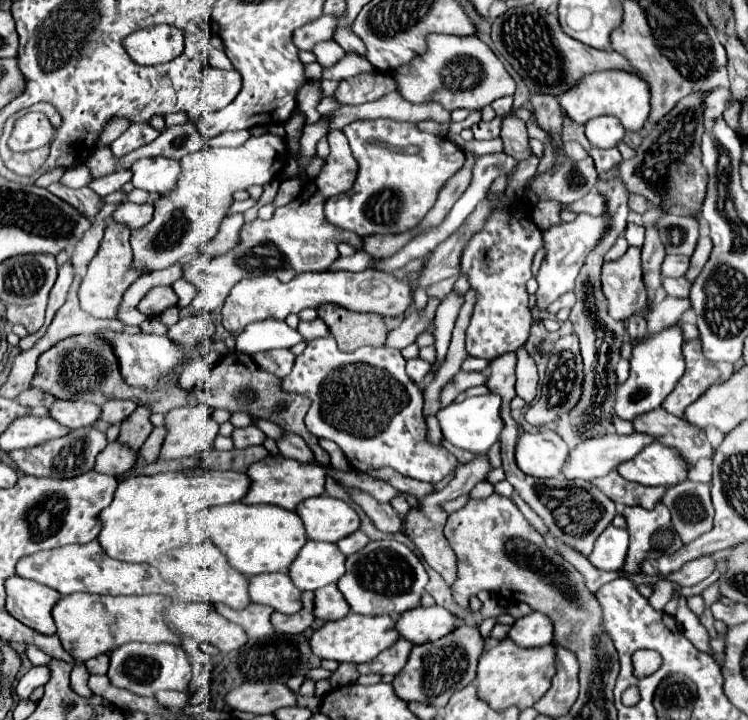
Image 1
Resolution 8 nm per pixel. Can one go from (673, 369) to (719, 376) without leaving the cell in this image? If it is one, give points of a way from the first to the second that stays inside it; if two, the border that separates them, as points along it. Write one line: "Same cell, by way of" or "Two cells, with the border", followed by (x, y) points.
Two cells, with the border (661, 408), (661, 403), (677, 386), (679, 379), (681, 379), (685, 372), (685, 362), (682, 354), (684, 340)

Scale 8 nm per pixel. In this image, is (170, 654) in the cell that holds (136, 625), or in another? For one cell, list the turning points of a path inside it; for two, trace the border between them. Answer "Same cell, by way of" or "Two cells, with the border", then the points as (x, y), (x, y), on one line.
Two cells, with the border (110, 654), (113, 649), (132, 642), (167, 642), (179, 645)

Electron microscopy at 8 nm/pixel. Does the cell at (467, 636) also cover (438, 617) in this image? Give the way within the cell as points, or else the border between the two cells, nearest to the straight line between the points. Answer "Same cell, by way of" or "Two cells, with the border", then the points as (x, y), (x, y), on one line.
Two cells, with the border (414, 646), (438, 641), (447, 635), (453, 634), (453, 631), (458, 629), (461, 622)

